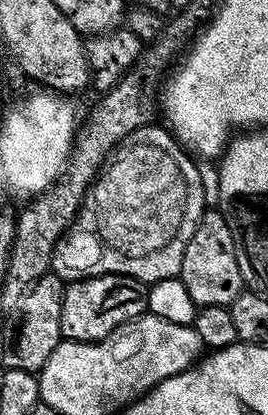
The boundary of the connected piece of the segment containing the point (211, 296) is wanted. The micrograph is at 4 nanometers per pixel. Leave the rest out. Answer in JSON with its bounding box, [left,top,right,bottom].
[181,212,247,308]

